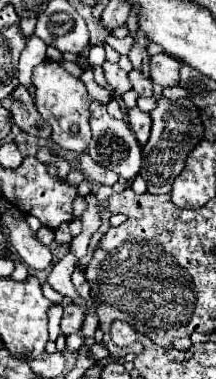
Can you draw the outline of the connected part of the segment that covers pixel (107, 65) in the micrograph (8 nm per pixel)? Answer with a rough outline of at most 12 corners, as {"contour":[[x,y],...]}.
{"contour":[[105,60],[103,72],[113,98],[123,96],[129,86],[127,72]]}

